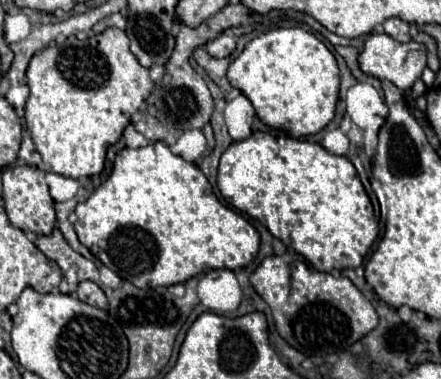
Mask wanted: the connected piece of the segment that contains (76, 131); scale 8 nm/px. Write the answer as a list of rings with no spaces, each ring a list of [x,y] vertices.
[[[106,28],[102,34],[88,36],[84,40],[70,36],[64,44],[50,44],[42,52],[34,54],[26,80],[30,88],[24,118],[26,128],[46,164],[46,170],[68,178],[86,178],[102,172],[108,148],[120,140],[124,128],[130,124],[132,114],[142,108],[154,90],[148,68],[136,60],[136,56],[130,52],[128,36],[118,28]]]

